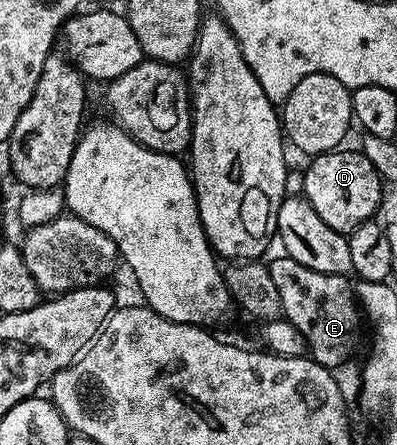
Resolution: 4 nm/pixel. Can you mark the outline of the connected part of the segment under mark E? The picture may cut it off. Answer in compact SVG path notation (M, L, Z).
M286 257L270 260L273 285L277 285L277 294L281 296L282 318L288 319L301 333L301 337L307 343L307 351L310 358L322 365L338 369L347 358L355 351L359 343L359 319L361 323L361 308L357 302L355 288L352 280L347 280L346 274L317 273L317 269L309 269L297 261Z

